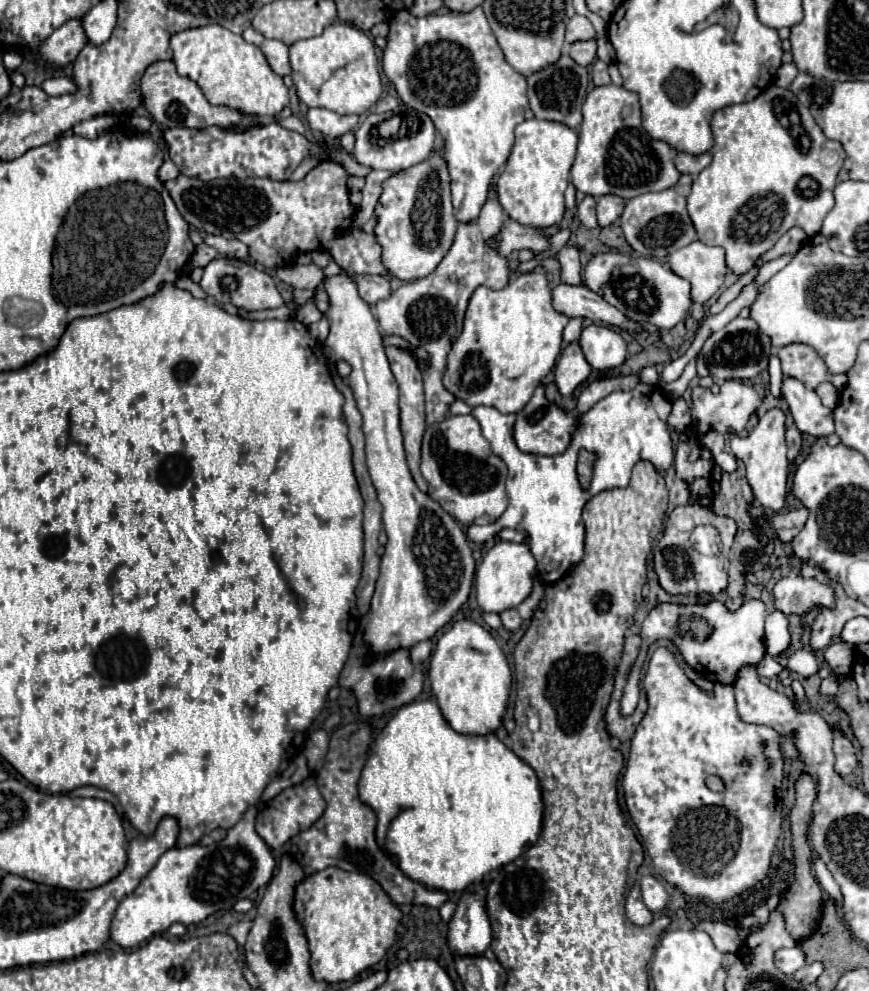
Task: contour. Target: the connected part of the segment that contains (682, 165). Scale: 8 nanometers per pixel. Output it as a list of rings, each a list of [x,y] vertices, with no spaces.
[[[706,152],[706,154],[700,154],[700,156],[690,156],[690,154],[678,154],[676,156],[676,168],[682,172],[682,174],[690,174],[692,178],[694,176],[698,176],[708,164],[710,164],[710,160],[712,160],[712,156],[710,156],[710,152]]]

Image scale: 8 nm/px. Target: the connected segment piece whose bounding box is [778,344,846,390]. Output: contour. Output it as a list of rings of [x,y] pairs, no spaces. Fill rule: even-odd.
[[[808,344],[782,346],[778,348],[778,358],[782,362],[784,376],[792,376],[804,382],[804,386],[810,390],[818,388],[822,382],[830,382],[836,388],[842,388],[846,384],[846,376],[828,372],[828,366],[824,360],[820,360],[820,354]]]

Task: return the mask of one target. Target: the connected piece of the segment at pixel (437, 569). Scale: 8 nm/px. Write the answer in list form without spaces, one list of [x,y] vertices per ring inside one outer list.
[[[344,272],[324,278],[324,288],[330,296],[330,310],[326,312],[330,336],[324,342],[324,354],[332,362],[342,358],[352,366],[348,386],[364,418],[368,470],[382,504],[382,522],[388,534],[372,606],[362,620],[366,644],[372,652],[384,654],[396,648],[412,648],[444,628],[468,600],[476,562],[460,524],[436,500],[418,490],[412,480],[398,420],[398,384],[390,372],[370,306],[360,300],[356,284]]]

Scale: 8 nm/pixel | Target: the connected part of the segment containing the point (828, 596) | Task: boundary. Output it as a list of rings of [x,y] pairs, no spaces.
[[[800,574],[780,578],[774,586],[774,606],[786,616],[798,614],[802,618],[814,608],[832,610],[836,606],[834,588]]]

